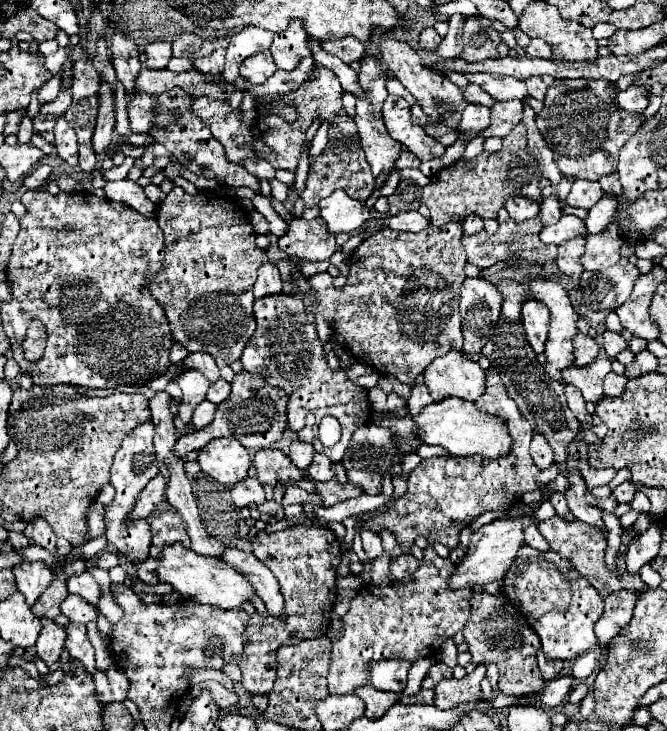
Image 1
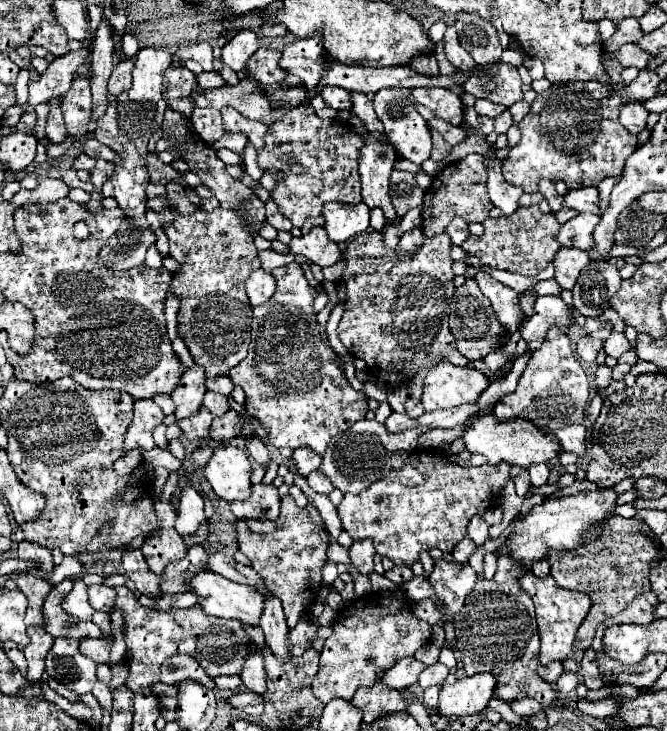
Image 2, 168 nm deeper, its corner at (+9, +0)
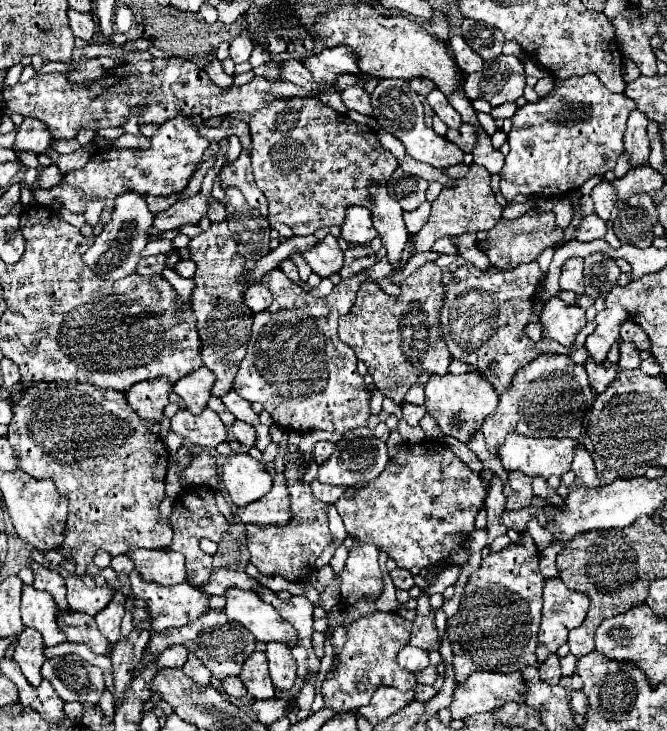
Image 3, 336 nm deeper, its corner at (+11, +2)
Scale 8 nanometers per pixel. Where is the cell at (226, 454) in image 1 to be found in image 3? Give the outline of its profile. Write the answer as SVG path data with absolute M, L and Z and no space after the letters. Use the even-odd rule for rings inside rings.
M234 453L222 467L222 483L230 501L242 507L258 501L272 489L272 475L248 453Z

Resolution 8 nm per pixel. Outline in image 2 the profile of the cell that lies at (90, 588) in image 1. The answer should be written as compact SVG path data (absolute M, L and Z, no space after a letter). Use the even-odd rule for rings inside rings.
M90 585L88 599L90 599L90 605L94 609L102 609L102 611L110 613L114 599L116 599L116 591L112 587L106 587L106 585Z

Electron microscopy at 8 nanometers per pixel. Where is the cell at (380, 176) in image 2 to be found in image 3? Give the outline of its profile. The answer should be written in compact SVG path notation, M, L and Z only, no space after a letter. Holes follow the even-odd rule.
M370 185L372 193L372 219L374 219L374 229L378 231L384 247L386 247L386 259L390 261L392 269L400 269L402 261L402 251L408 241L408 231L402 219L402 209L400 205L388 197L386 187L380 185Z

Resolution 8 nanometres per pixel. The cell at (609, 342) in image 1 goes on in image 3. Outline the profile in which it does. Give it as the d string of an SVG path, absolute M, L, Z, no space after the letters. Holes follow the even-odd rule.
M620 341L620 361L618 361L620 369L636 369L640 367L640 357L638 357L638 349L632 343L624 343Z

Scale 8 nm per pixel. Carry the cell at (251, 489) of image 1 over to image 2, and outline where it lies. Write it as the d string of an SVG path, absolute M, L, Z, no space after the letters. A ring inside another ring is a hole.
M252 485L250 499L230 503L232 513L238 519L278 519L280 513L280 497L274 485Z

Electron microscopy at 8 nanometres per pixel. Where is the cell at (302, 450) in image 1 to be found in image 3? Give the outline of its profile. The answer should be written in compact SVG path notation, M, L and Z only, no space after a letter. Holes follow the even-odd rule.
M320 441L320 443L316 443L316 449L314 449L314 461L316 461L318 465L322 465L322 461L328 459L332 451L334 451L334 443L332 443L332 441Z

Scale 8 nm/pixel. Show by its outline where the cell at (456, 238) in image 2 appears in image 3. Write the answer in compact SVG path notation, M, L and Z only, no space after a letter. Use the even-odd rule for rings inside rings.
M442 237L442 239L438 239L438 241L432 245L430 251L440 253L440 255L454 255L454 253L456 253L456 247L454 247L452 239L454 239L454 237Z

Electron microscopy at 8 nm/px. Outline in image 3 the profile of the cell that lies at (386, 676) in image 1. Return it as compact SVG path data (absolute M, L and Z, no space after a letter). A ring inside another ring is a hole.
M406 645L398 653L398 663L400 663L400 667L416 673L416 671L428 667L428 651L412 647L412 645Z

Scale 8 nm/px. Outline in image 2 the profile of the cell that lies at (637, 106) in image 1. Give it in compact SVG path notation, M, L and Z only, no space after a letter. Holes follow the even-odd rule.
M628 101L622 105L620 111L620 123L634 135L638 135L644 127L646 127L646 119L648 119L648 111L644 109L644 105L640 101Z

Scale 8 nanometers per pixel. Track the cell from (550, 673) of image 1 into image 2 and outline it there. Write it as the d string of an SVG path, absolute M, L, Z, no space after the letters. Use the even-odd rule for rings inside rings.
M554 661L554 663L550 663L550 665L540 665L538 667L538 675L544 679L544 681L548 681L548 683L556 683L556 679L562 675L562 663L560 661Z

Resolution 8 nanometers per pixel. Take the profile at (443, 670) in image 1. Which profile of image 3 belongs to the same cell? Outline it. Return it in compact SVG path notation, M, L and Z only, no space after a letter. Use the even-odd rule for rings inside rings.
M428 665L426 669L422 669L422 671L418 671L418 673L416 673L416 679L418 679L418 683L422 683L422 685L434 685L434 681L438 679L436 667Z

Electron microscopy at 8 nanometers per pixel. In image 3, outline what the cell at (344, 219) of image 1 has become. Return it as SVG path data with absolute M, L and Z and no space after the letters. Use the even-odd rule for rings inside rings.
M366 207L348 209L342 225L342 237L352 245L370 245L370 241L378 237L376 229L372 229L372 215Z

